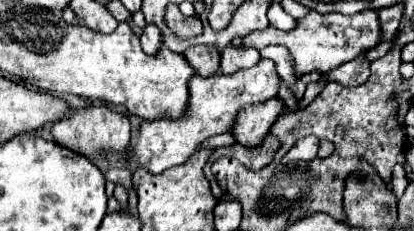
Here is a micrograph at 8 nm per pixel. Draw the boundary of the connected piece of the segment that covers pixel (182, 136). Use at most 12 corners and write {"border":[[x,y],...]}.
{"border":[[271,59],[193,75],[179,119],[143,121],[119,157],[157,175],[279,93]]}

